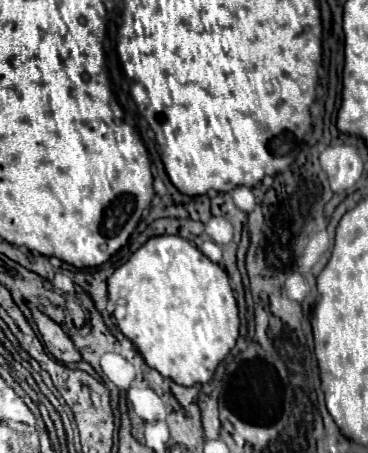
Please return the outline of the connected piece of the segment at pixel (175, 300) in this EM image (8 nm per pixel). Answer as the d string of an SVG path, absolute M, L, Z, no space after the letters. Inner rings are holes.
M154 236L140 246L130 260L108 278L108 298L114 302L114 318L120 332L132 340L144 362L180 386L206 384L236 344L240 318L228 274L180 236Z

